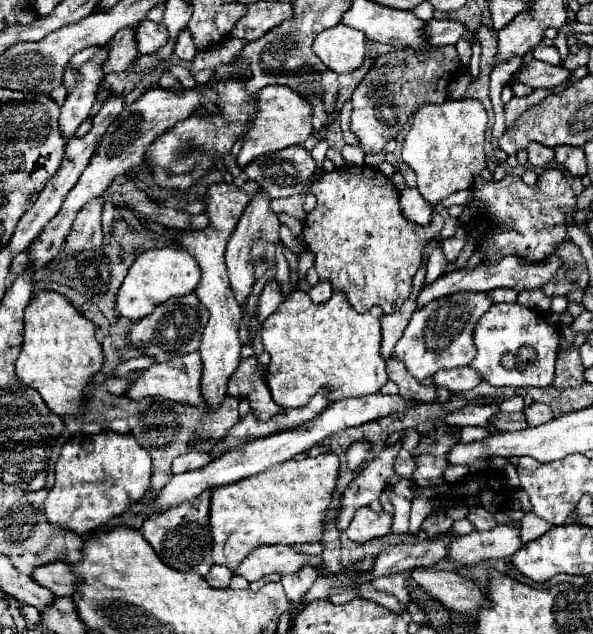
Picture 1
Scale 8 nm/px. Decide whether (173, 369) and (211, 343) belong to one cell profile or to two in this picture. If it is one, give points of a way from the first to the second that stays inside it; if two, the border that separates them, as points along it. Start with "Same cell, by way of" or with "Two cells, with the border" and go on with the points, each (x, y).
Two cells, with the border (198, 351), (203, 362), (203, 370), (200, 380), (200, 390), (205, 402), (204, 407)

